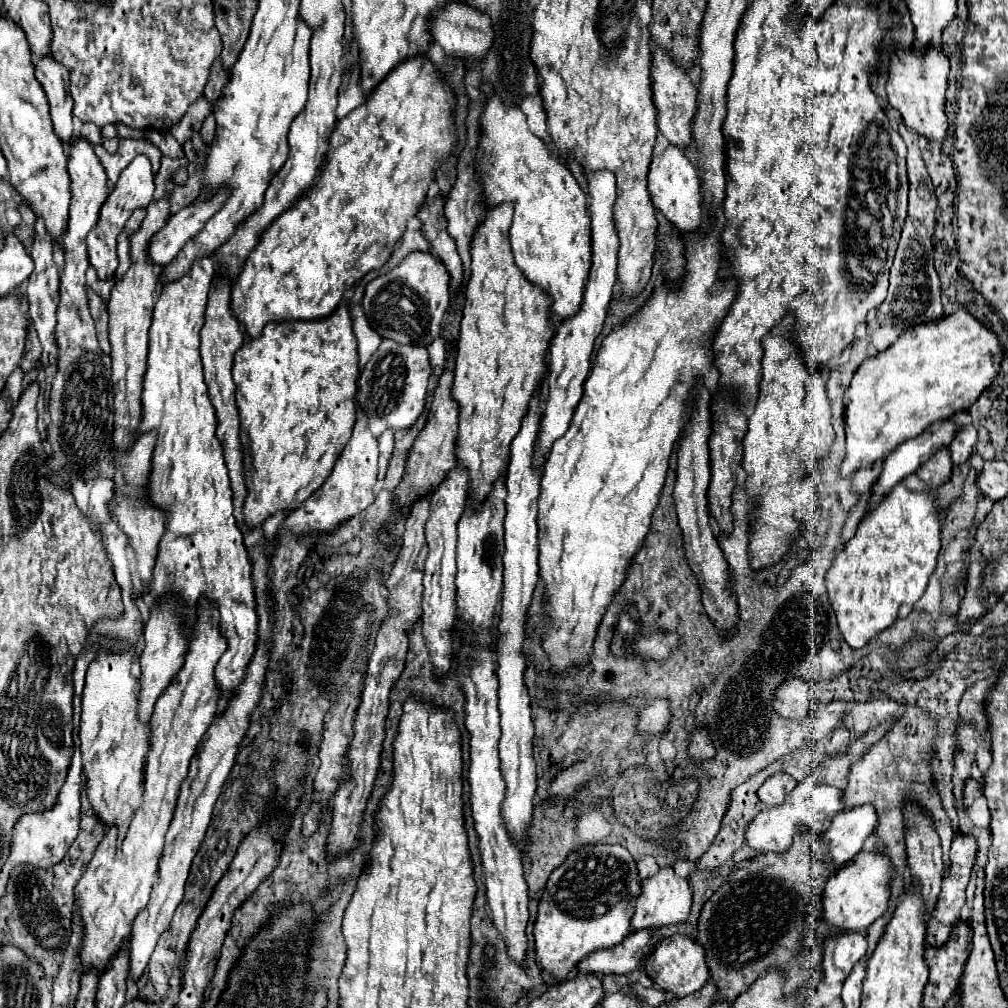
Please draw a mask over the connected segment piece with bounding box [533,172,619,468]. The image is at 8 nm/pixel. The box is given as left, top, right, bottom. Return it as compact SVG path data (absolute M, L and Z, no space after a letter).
M587 172L587 192L589 192L589 210L591 210L591 270L589 280L585 284L583 302L577 314L563 320L555 338L551 340L551 362L549 362L549 396L545 402L545 410L541 414L541 430L537 434L535 442L535 454L533 454L533 466L539 468L549 450L553 440L561 438L561 434L567 432L571 416L575 412L575 406L579 404L583 396L583 384L591 370L591 352L593 342L599 336L607 308L611 302L611 294L617 282L617 232L613 228L613 204L615 204L615 176L613 172Z

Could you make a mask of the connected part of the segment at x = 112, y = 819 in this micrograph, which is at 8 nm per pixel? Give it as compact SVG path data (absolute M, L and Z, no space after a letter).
M101 650L95 664L89 666L85 688L81 696L81 754L83 754L83 772L85 772L85 792L95 816L107 826L115 826L119 836L125 836L131 814L141 804L143 796L143 770L145 770L145 754L149 750L149 724L141 724L137 720L137 694L139 694L139 680L137 680L137 664L139 654L135 650L113 654Z

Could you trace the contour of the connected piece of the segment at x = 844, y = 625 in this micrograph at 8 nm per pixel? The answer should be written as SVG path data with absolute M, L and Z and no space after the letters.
M897 484L897 488L893 488L881 498L877 508L865 514L865 518L859 522L855 536L843 546L833 566L825 574L825 586L833 610L837 614L837 624L841 628L845 642L851 648L863 648L873 636L877 636L895 622L897 612L903 604L913 606L923 596L929 584L929 576L935 570L939 548L941 548L941 518L937 496L933 492L927 490L917 492L905 488L903 484Z

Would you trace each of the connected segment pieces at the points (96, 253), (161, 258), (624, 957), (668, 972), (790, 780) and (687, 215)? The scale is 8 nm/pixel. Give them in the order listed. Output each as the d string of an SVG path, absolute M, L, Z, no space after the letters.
M137 156L119 176L113 192L107 196L101 214L99 214L99 222L97 226L87 234L85 242L87 242L87 254L89 254L89 264L95 268L97 278L99 280L111 280L115 276L117 270L117 236L121 234L121 230L125 228L125 222L129 220L129 216L137 210L137 208L147 208L147 204L151 202L155 184L153 184L153 172L151 172L151 164L147 156Z
M197 200L189 206L177 212L177 216L171 216L167 224L149 240L149 260L157 266L169 264L173 256L207 224L209 216L213 216L213 208L217 204L197 204Z
M637 930L624 940L619 946L613 946L609 950L597 950L585 956L577 964L577 970L581 974L627 974L633 972L639 966L637 952L647 954L649 952L649 940L653 930Z
M681 934L665 938L655 946L655 950L651 952L651 956L645 962L645 972L661 990L675 994L677 998L683 998L683 996L697 992L709 980L705 952L701 952L701 946L697 942L693 942L691 938L681 936Z
M777 772L773 776L769 776L761 788L759 788L759 798L765 806L777 806L785 800L785 796L797 786L797 780L789 774Z
M669 146L661 156L655 156L649 164L649 194L653 200L653 206L677 226L677 230L685 236L689 232L697 232L701 226L701 184L697 180L695 166L687 160L681 148Z

